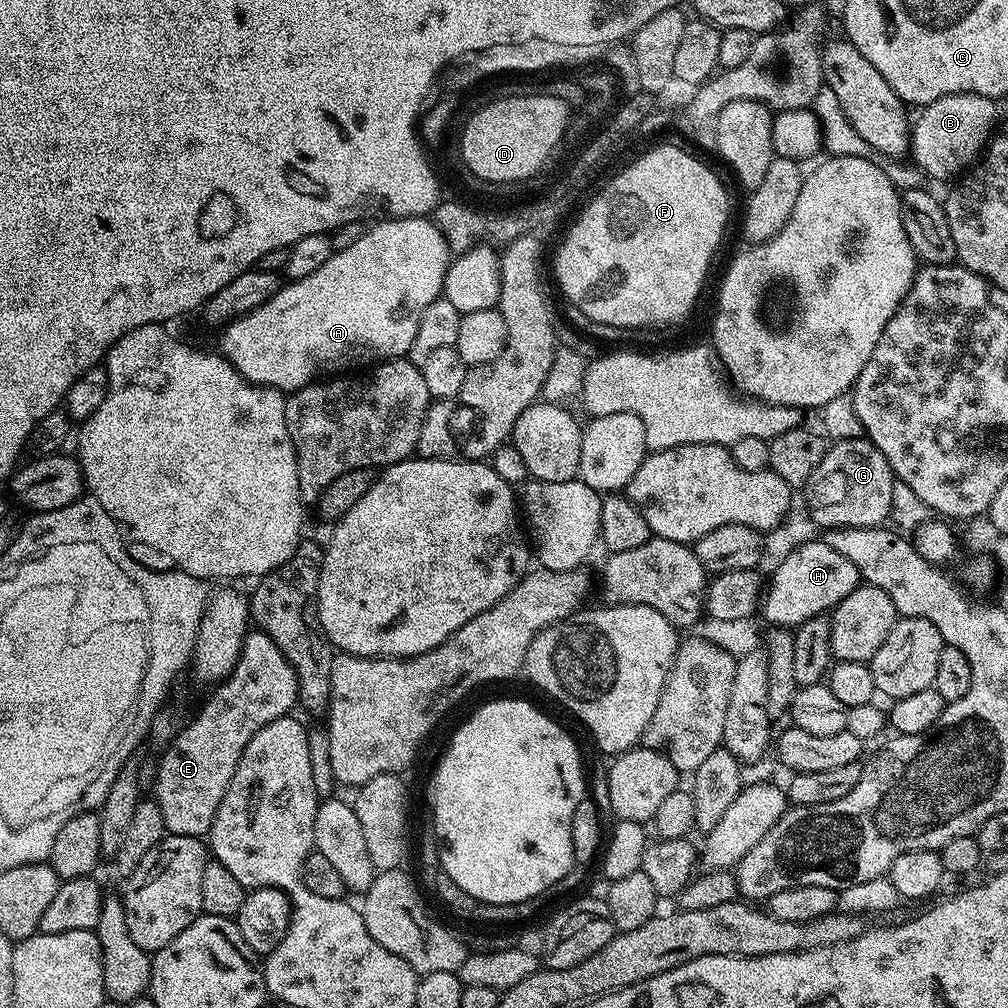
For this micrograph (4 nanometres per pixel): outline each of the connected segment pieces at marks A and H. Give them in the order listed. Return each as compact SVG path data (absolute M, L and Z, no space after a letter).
M407 216L401 220L385 218L365 227L362 238L358 238L354 246L346 246L341 252L333 251L331 258L314 270L314 274L285 283L270 302L223 325L219 351L251 384L277 388L285 394L297 392L321 374L344 374L347 368L360 370L377 362L407 357L414 334L418 334L422 310L426 310L430 302L441 299L444 280L450 274L448 256L446 238L431 219L423 216Z
M823 539L808 540L786 553L772 577L769 580L767 577L762 592L762 616L764 612L769 625L792 630L810 618L831 613L842 598L849 596L861 583L858 566L854 566L850 558L842 558L838 550L830 550Z

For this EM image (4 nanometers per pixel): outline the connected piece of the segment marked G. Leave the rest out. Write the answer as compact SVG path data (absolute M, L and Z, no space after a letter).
M838 440L825 451L822 462L818 462L818 470L810 474L804 485L802 495L808 503L809 518L820 530L875 528L892 515L891 495L895 481L890 464L871 440Z

